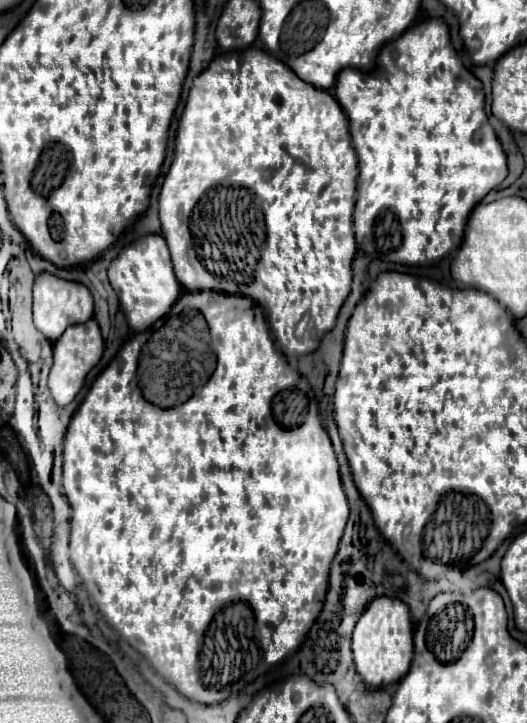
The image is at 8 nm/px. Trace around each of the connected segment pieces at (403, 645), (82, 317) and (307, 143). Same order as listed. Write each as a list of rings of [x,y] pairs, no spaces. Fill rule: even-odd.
[[[376,597],[356,623],[352,635],[354,663],[362,681],[370,687],[398,683],[410,669],[412,647],[412,621],[408,607],[394,597]]]
[[[42,273],[36,277],[36,283],[34,283],[34,325],[42,335],[46,335],[48,341],[56,341],[70,325],[86,323],[92,317],[92,307],[94,307],[92,295],[90,295],[88,287],[84,287],[82,283],[64,281],[50,273]]]
[[[240,49],[240,51],[228,51],[222,53],[220,57],[216,57],[206,71],[202,71],[196,79],[194,85],[190,89],[188,95],[188,103],[186,109],[180,117],[175,140],[175,155],[172,161],[172,167],[164,179],[162,191],[160,191],[160,223],[162,223],[162,237],[168,243],[170,255],[172,255],[172,263],[174,263],[174,273],[180,281],[180,285],[186,291],[218,291],[218,293],[230,293],[230,295],[248,295],[252,301],[256,301],[268,317],[268,325],[272,327],[272,335],[274,341],[278,343],[276,347],[288,357],[288,359],[298,359],[300,355],[308,355],[314,349],[318,349],[324,333],[328,333],[338,317],[338,311],[344,303],[344,299],[350,293],[350,285],[352,285],[352,259],[356,253],[356,241],[354,241],[354,231],[352,231],[352,211],[354,211],[354,203],[356,203],[356,177],[358,177],[358,157],[354,153],[352,141],[350,141],[350,131],[348,131],[348,121],[346,115],[342,111],[342,107],[338,105],[338,101],[324,89],[316,89],[314,85],[306,85],[290,67],[286,67],[282,61],[278,61],[276,57],[272,57],[266,51],[258,51],[258,49]],[[248,177],[246,181],[254,181],[254,185],[244,187],[240,179]],[[214,187],[214,225],[220,223],[222,227],[222,237],[220,241],[228,247],[228,249],[250,249],[250,283],[238,283],[234,279],[224,279],[224,277],[216,277],[212,275],[204,263],[198,259],[196,251],[194,251],[194,241],[192,241],[192,233],[190,233],[190,217],[192,217],[192,209],[196,207],[196,203],[200,201],[200,197]]]

